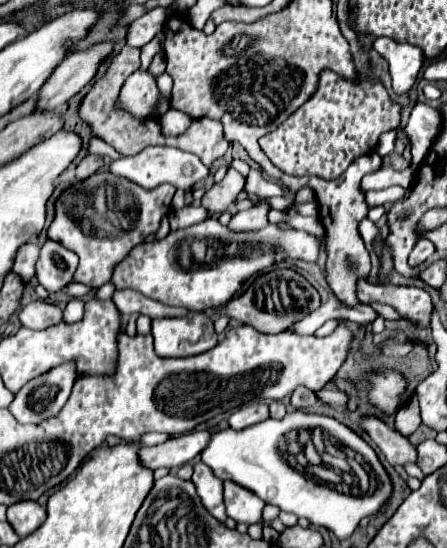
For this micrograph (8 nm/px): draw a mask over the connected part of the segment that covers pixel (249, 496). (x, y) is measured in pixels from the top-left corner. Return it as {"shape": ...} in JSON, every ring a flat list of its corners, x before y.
{"shape":[[226,480,224,482,224,504,226,504,226,514,228,516,232,514,230,518,234,518,236,522,244,522,244,524,260,522,260,525,263,526,264,500,258,498,254,492,246,490,244,486,232,480]]}

